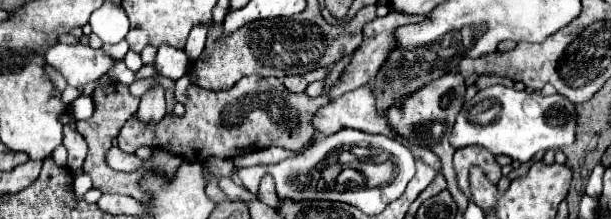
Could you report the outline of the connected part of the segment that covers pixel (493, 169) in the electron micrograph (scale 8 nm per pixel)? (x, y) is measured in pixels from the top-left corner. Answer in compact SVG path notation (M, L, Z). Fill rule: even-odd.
M469 145L469 147L457 149L455 157L453 157L453 165L455 165L459 189L463 191L463 195L469 201L473 201L473 195L469 191L469 169L471 167L481 167L483 173L485 173L485 177L491 183L497 183L501 179L501 167L495 163L495 157L489 151L485 151L485 147Z

